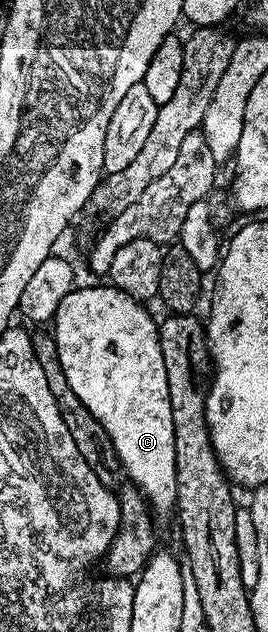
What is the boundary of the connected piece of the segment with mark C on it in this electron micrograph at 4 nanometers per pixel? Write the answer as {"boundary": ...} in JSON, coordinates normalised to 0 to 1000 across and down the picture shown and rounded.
{"boundary":[[[392,451],[396,454],[299,454],[287,453],[261,464],[246,464],[246,470],[231,470],[231,476],[209,491],[201,506],[201,528],[209,544],[216,546],[216,565],[231,571],[231,590],[246,590],[246,603],[261,609],[261,616],[276,616],[276,622],[291,628],[291,634],[306,634],[306,641],[321,641],[321,647],[336,647],[336,653],[351,653],[351,660],[381,672],[381,679],[396,679],[396,685],[410,691],[410,698],[425,704],[425,710],[448,725],[448,736],[466,753],[478,752],[489,763],[534,780],[541,790],[552,791],[556,802],[586,816],[612,815],[646,807],[657,799],[657,731],[649,729],[649,660],[634,647],[634,622],[623,620],[619,579],[608,571],[604,552],[593,549],[593,527],[586,524],[586,506],[567,506],[552,500],[552,492],[526,475],[485,468],[463,460],[422,451]]]}

